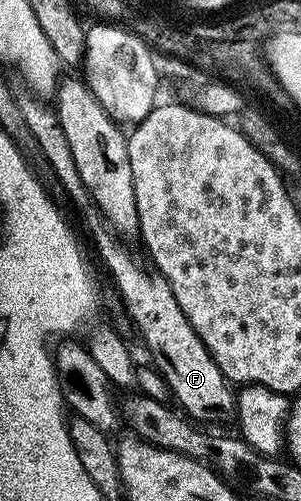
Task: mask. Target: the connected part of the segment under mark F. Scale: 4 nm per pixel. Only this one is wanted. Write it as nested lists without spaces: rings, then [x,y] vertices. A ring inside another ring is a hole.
[[[19,91],[16,96],[18,105],[20,106],[20,114],[24,114],[24,122],[30,131],[30,139],[42,151],[42,156],[46,159],[48,167],[54,171],[54,176],[58,179],[60,187],[66,191],[66,196],[78,208],[86,208],[82,212],[82,216],[86,219],[86,228],[90,231],[94,238],[94,246],[98,250],[99,256],[102,258],[103,264],[110,271],[110,276],[114,279],[114,284],[118,287],[118,292],[122,295],[122,304],[126,307],[126,312],[130,315],[132,323],[138,327],[138,332],[142,335],[142,340],[146,343],[146,348],[150,351],[153,367],[164,378],[164,382],[170,387],[170,395],[176,401],[177,407],[189,419],[197,422],[202,426],[214,426],[210,424],[226,424],[235,419],[236,416],[236,392],[229,380],[220,370],[220,366],[214,361],[214,355],[208,350],[208,346],[204,346],[204,342],[200,338],[200,334],[196,334],[196,330],[192,330],[192,322],[188,322],[188,318],[184,318],[184,310],[180,310],[180,302],[176,302],[176,294],[172,294],[172,286],[164,277],[159,276],[157,271],[151,270],[145,263],[134,257],[134,252],[129,248],[127,241],[119,236],[117,232],[111,228],[110,223],[104,218],[104,214],[99,208],[94,207],[94,199],[88,190],[88,186],[84,186],[83,179],[80,178],[80,170],[76,170],[76,158],[72,158],[72,146],[68,146],[68,138],[64,138],[64,130],[62,123],[58,117],[55,105],[47,102],[43,97],[29,91]]]

